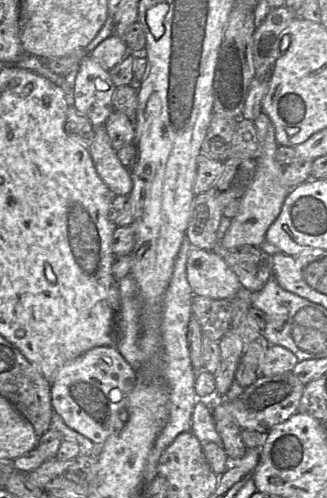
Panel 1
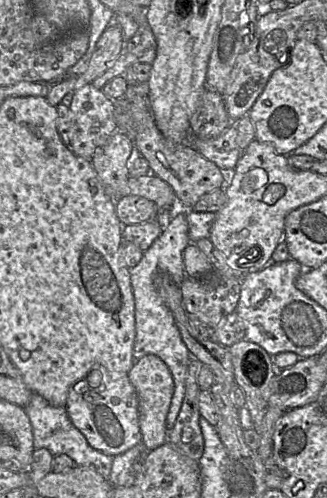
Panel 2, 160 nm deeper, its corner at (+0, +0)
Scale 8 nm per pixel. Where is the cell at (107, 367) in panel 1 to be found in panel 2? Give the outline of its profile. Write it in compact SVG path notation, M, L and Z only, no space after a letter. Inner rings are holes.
M99 364L94 365L92 370L102 374L101 384L93 388L86 379L77 381L69 389L65 409L73 425L85 436L92 448L114 457L142 442L138 396L128 375L113 378Z

